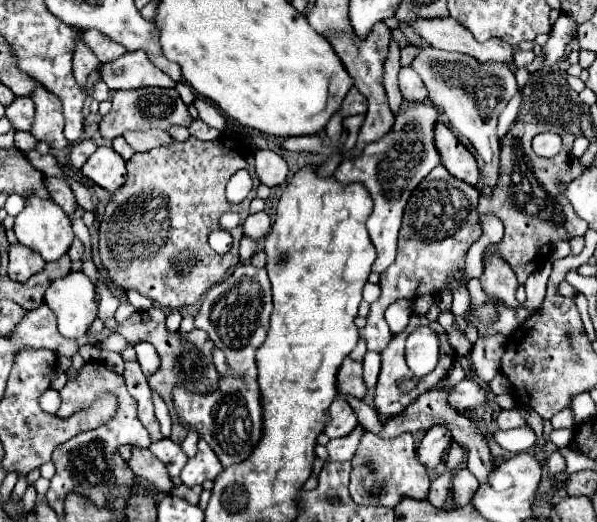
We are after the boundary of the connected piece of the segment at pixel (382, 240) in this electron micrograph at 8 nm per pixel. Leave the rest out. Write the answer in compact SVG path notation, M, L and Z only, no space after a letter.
M429 102L409 106L395 118L393 130L377 142L365 146L361 156L345 158L335 170L335 178L341 182L361 182L373 198L373 212L367 220L369 236L377 248L377 260L373 272L383 272L389 264L395 262L397 254L397 234L401 230L401 220L411 192L421 184L421 180L439 164L439 154L433 144L433 126L437 122L437 108Z

